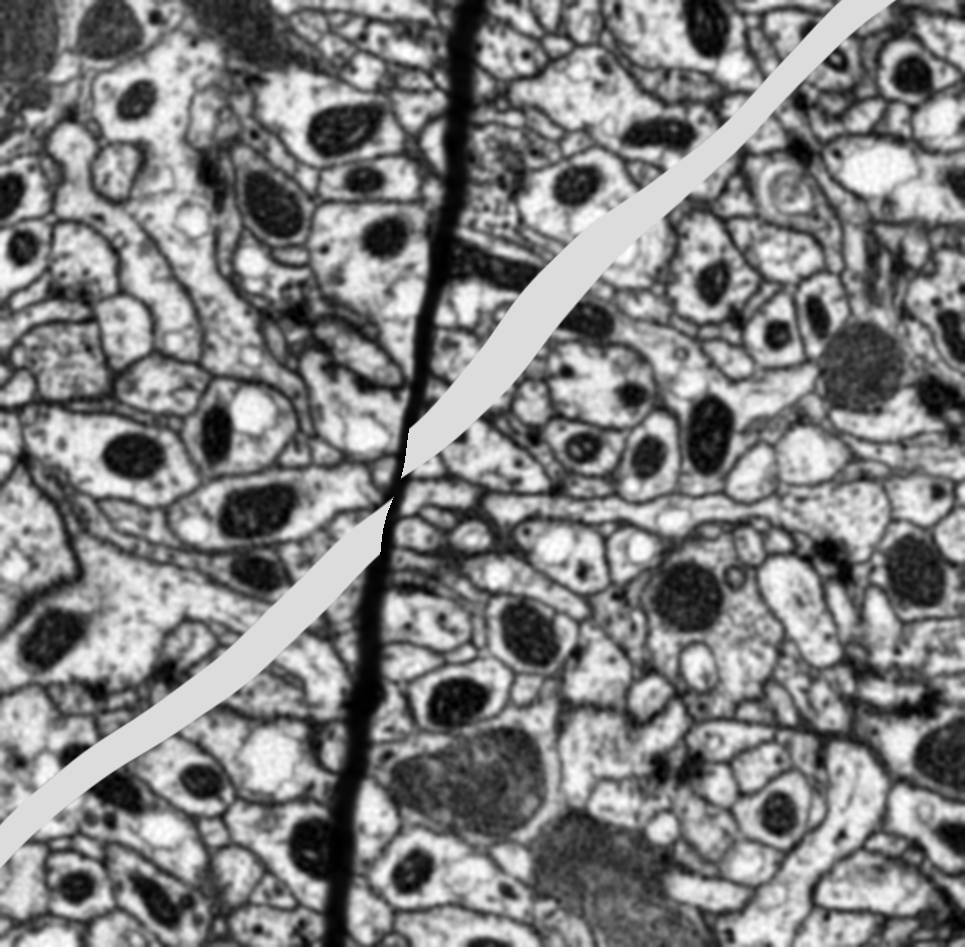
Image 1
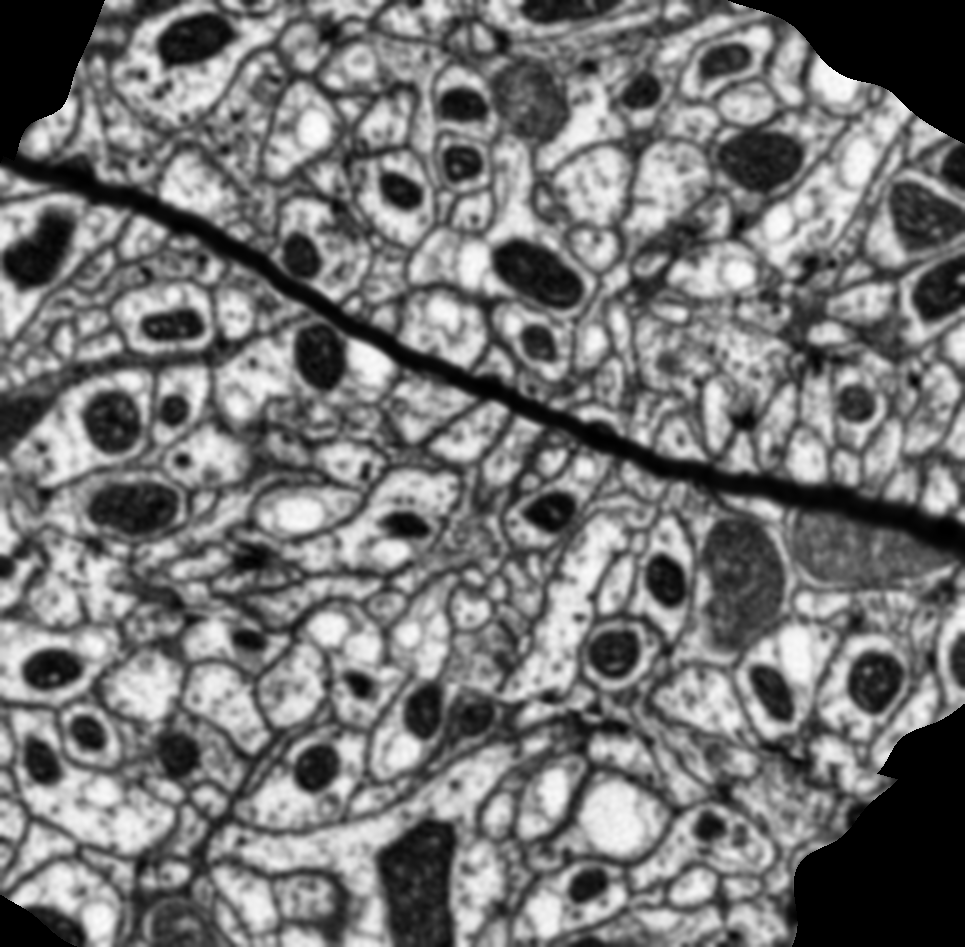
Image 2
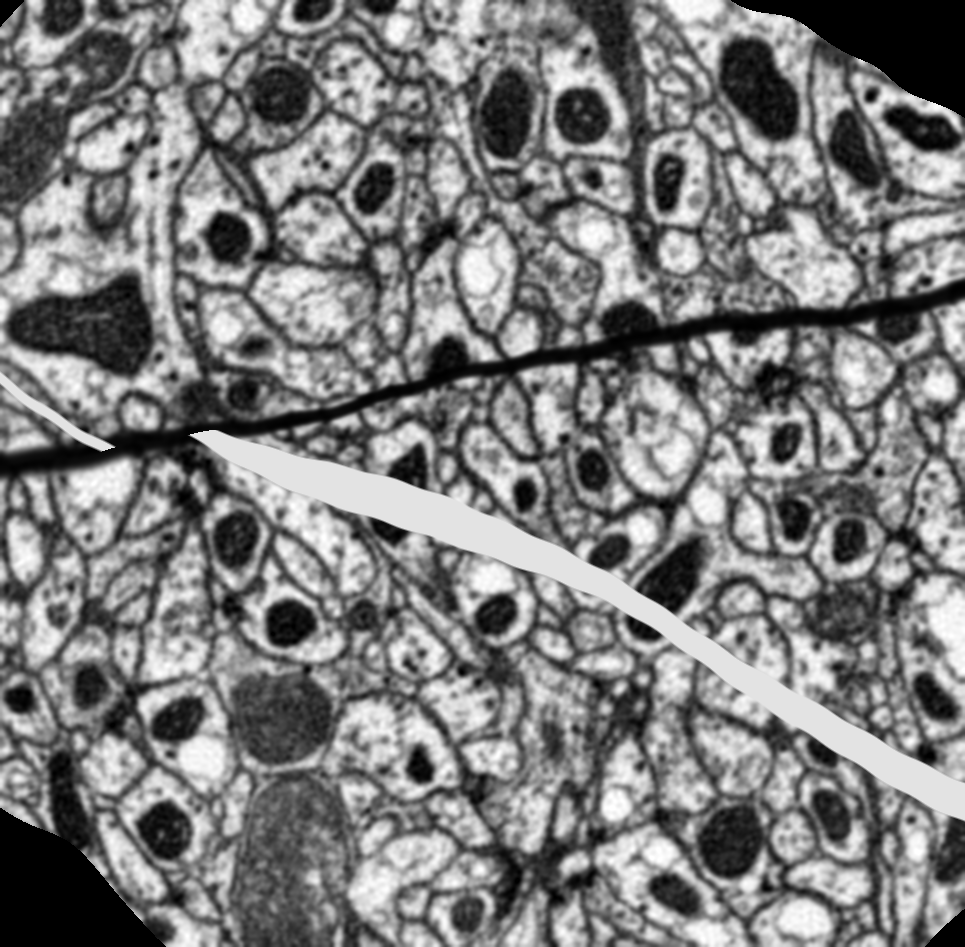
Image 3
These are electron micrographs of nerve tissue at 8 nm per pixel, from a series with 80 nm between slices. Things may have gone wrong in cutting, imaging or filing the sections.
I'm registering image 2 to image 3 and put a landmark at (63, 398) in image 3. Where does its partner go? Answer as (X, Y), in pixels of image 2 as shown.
(493, 898)

